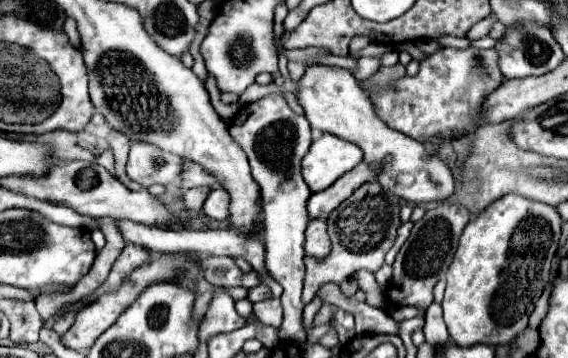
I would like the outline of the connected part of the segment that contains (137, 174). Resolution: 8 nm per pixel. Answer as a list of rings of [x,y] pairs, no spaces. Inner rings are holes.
[[[137,141],[131,145],[127,175],[129,179],[149,187],[153,183],[169,185],[179,179],[183,171],[183,159],[179,155],[161,151],[157,145]]]

